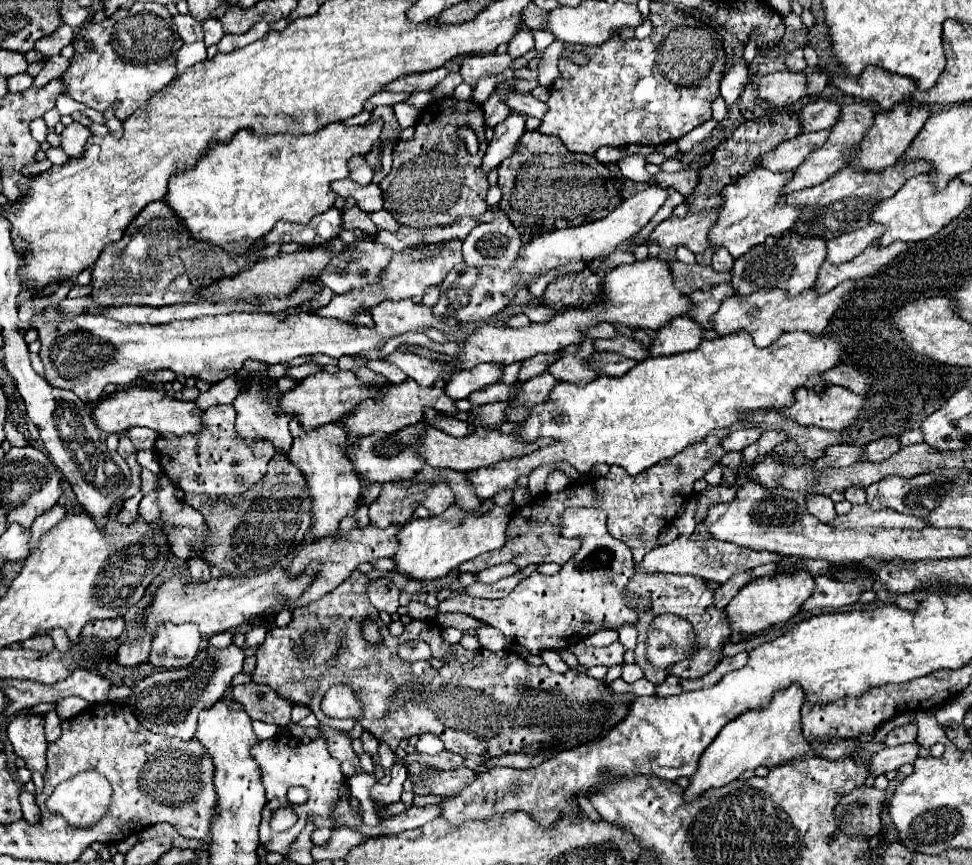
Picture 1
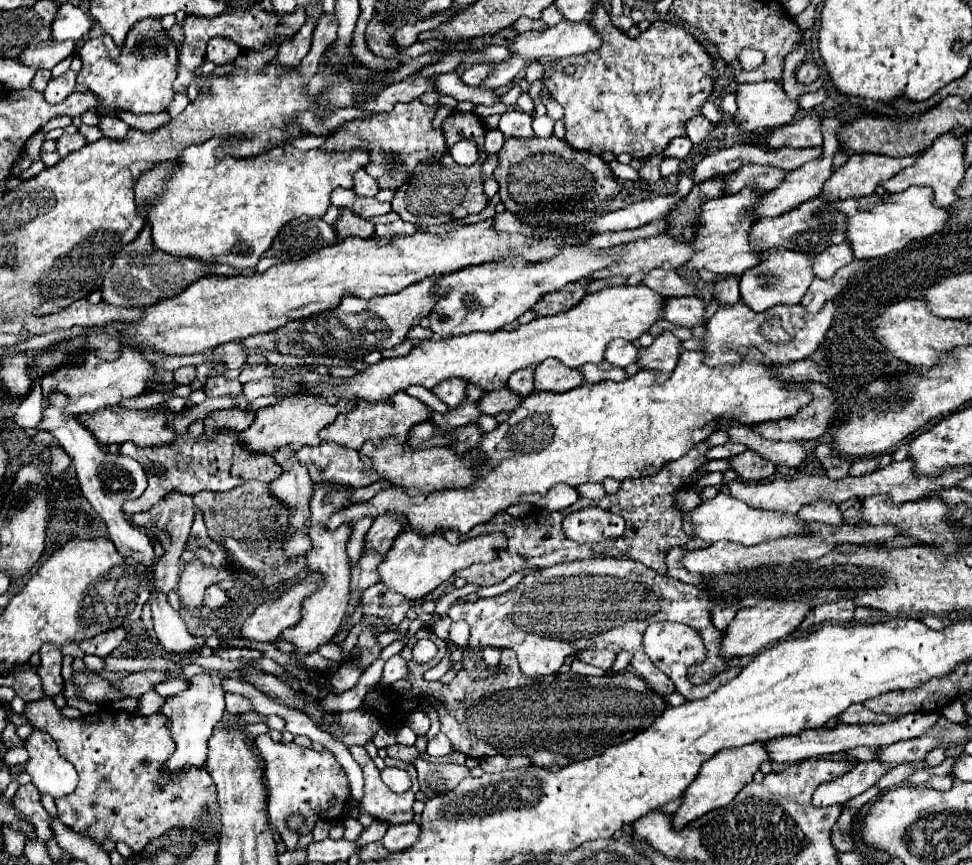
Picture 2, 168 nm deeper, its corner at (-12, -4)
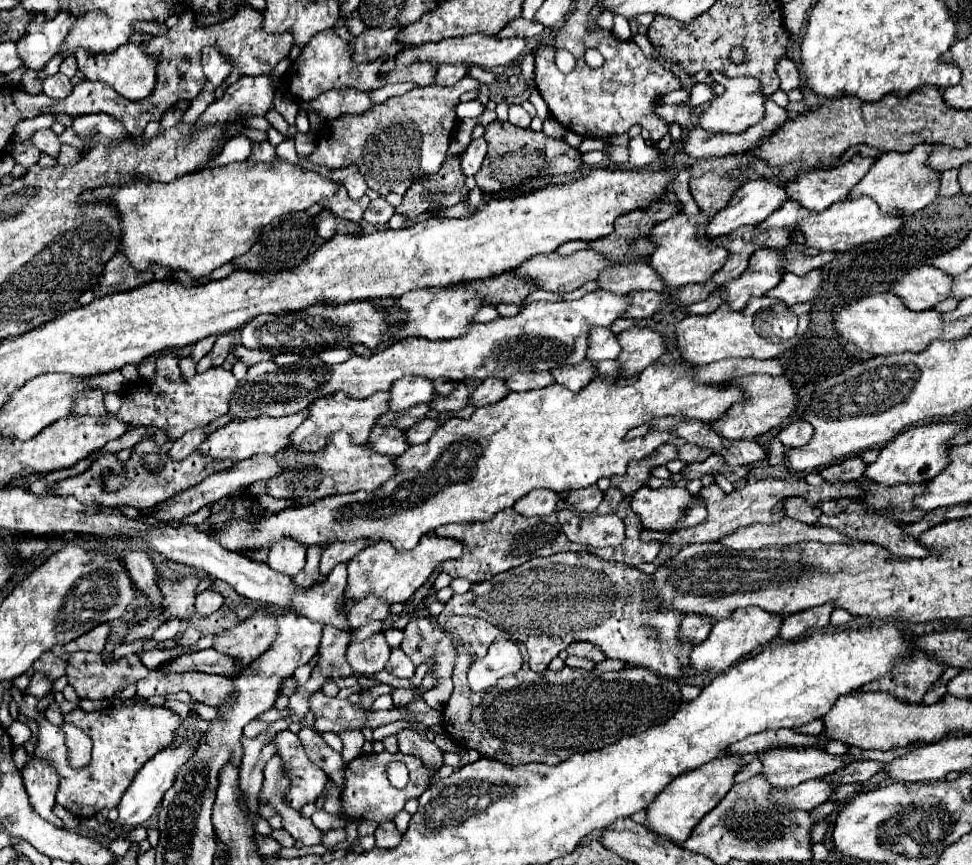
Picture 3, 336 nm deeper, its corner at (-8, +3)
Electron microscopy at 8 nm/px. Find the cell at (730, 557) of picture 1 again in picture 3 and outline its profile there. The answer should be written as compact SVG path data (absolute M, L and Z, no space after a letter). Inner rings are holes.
M782 518L782 522L778 524L744 526L724 536L720 542L734 550L758 550L762 546L784 548L784 546L794 546L794 544L810 542L810 540L834 544L834 542L844 542L846 538L838 530L832 530L826 526L810 526L794 518Z

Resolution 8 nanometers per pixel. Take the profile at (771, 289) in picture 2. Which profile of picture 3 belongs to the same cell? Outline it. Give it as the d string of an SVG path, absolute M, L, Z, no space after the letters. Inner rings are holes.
M776 248L754 252L744 274L720 288L722 300L730 306L730 310L742 310L750 298L764 296L780 282L780 266L784 266L784 258Z

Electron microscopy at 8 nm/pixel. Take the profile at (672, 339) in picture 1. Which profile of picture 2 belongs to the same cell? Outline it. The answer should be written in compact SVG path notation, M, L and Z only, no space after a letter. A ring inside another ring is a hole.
M664 331L660 337L654 339L654 343L650 347L640 349L638 363L644 369L656 369L658 379L662 383L664 377L668 377L674 371L674 367L678 363L680 347L682 347L682 341L674 333Z

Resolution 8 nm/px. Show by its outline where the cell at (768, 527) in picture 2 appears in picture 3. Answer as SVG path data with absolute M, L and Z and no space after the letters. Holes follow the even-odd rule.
M642 486L640 490L636 490L636 494L632 494L630 498L630 508L636 516L640 516L640 522L644 528L650 530L672 530L672 528L688 528L694 526L698 522L702 522L706 518L706 508L700 500L690 500L694 498L688 490L672 486L672 488L658 488L652 490L648 486Z

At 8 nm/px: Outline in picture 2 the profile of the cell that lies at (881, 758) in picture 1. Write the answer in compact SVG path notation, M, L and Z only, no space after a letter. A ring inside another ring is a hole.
M880 759L874 761L860 761L856 763L856 767L852 771L848 771L846 775L842 775L842 779L834 779L830 783L822 783L816 793L812 795L812 803L818 807L826 807L826 805L844 805L848 799L864 793L866 789L870 789L872 785L876 785L880 781L880 777L884 777L892 767Z

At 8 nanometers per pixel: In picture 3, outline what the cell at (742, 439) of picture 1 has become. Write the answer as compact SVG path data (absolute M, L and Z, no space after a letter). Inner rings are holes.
M682 444L678 446L680 450L680 460L686 462L686 464L692 464L692 462L702 462L706 456L710 456L712 452L710 450L702 450L698 446L692 446L692 444Z

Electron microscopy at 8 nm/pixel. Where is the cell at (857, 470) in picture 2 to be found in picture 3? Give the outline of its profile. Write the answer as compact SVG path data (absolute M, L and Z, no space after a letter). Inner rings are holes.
M854 456L854 458L840 462L840 464L822 468L820 476L826 482L854 482L854 480L860 480L860 476L864 474L864 468L866 468L866 464L862 462L862 458Z

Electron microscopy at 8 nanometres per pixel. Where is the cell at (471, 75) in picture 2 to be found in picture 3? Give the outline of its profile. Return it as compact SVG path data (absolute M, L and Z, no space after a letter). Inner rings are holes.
M440 66L436 70L436 78L434 78L434 84L440 84L440 86L452 86L456 84L458 80L462 80L466 76L466 70L462 66Z

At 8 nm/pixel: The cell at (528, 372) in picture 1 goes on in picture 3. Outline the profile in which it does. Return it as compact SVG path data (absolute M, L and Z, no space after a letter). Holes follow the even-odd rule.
M488 378L484 380L472 394L472 402L470 406L474 408L480 408L480 406L490 406L498 400L502 400L510 390L506 388L504 380L498 380L498 378Z

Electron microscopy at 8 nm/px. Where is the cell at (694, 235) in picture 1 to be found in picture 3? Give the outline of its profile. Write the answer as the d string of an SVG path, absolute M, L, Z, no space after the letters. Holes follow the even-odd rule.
M578 250L572 256L560 256L558 252L532 256L532 258L528 258L528 262L522 262L514 272L520 278L532 280L542 290L550 290L550 292L574 292L582 284L586 284L590 280L596 280L598 274L604 268L608 268L608 266L616 266L616 264L608 262L606 258L602 258L600 254L596 254L594 250Z

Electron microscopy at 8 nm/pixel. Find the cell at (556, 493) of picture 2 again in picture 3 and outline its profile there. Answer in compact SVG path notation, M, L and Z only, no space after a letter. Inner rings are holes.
M532 490L520 502L516 502L514 510L524 516L546 516L556 510L558 504L558 494L552 490Z

